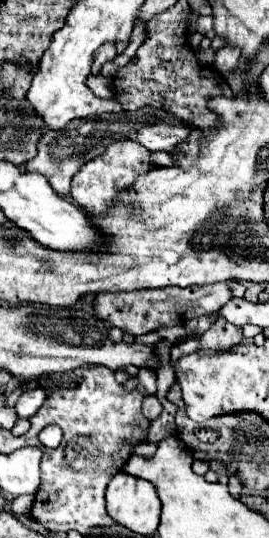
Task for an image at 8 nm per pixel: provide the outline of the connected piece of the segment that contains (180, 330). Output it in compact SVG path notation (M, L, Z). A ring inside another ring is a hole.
M161 326L161 328L157 330L157 334L175 344L175 342L179 342L179 340L185 338L185 328L183 328L183 326Z

